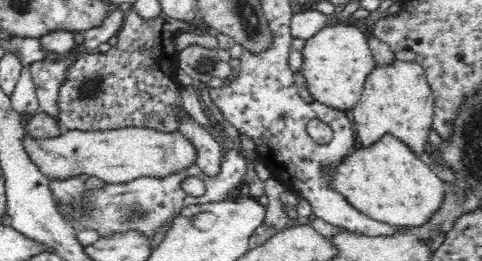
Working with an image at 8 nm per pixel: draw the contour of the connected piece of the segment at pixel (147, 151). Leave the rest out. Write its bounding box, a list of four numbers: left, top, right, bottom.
[18,112,196,183]

